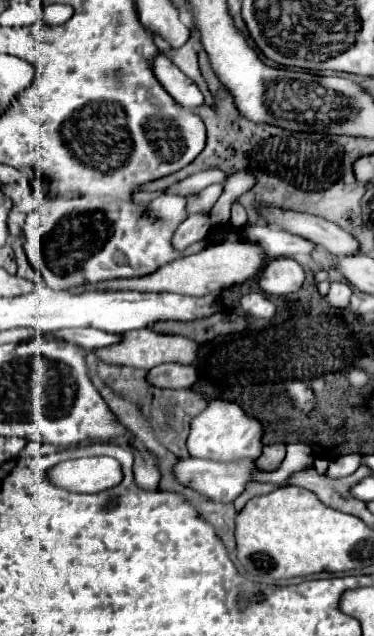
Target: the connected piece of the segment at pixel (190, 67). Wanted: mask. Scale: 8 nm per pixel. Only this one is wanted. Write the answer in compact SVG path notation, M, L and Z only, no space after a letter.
M193 25L189 27L191 35L189 41L179 49L170 49L164 54L177 66L179 69L185 73L189 78L193 79L198 85L199 89L204 95L205 102L213 107L214 99L207 88L207 84L201 75L201 71L198 65L198 54L196 50L192 47L197 43L196 33L194 33L195 28Z

